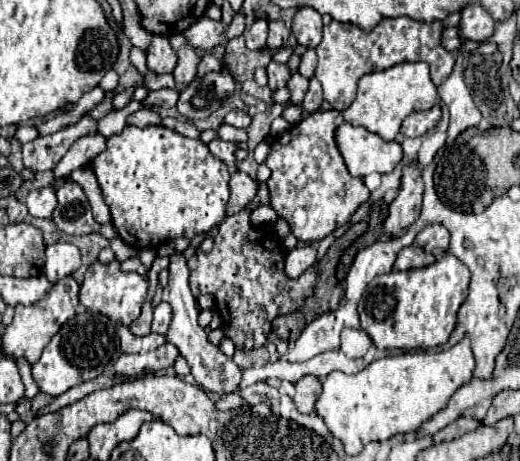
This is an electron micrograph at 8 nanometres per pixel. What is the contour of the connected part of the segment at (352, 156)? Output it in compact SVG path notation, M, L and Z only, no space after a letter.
M342 122L336 130L336 142L352 176L366 176L370 172L392 172L402 160L402 146L398 142L384 142L366 128Z

